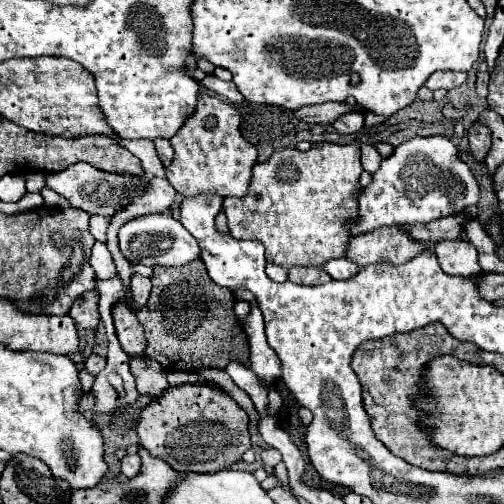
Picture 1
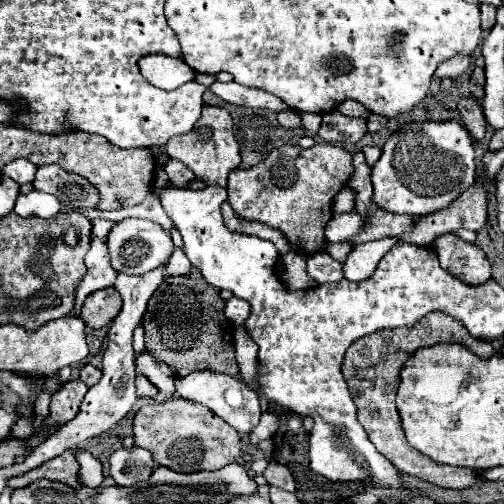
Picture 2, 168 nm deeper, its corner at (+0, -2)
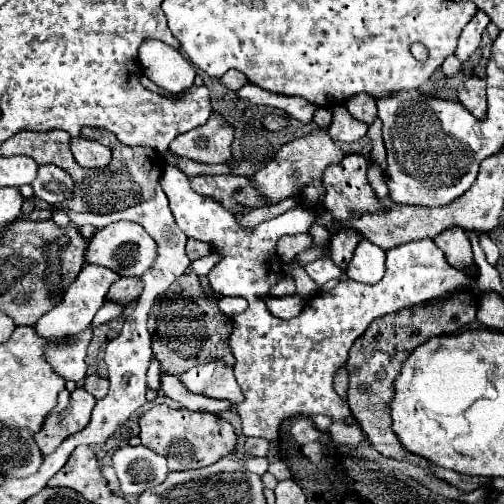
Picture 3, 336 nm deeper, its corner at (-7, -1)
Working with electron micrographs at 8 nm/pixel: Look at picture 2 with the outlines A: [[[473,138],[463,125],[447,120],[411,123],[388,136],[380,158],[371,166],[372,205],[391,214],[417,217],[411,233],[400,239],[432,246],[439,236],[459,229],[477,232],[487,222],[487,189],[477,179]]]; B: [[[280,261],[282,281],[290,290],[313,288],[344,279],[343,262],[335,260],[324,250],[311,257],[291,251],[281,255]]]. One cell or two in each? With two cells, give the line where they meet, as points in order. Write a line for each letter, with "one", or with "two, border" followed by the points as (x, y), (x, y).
A: two, border (478, 180), (442, 209), (417, 217)
B: two, border (307, 257), (307, 273), (317, 284)

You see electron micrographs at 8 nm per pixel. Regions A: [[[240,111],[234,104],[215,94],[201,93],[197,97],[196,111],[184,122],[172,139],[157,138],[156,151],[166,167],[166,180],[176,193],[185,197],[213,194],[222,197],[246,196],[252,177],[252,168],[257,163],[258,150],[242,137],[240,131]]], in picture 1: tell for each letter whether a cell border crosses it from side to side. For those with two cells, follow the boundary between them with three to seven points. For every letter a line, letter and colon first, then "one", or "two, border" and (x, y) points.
A: two, border (170, 139), (169, 144), (173, 150), (173, 159), (166, 167)

